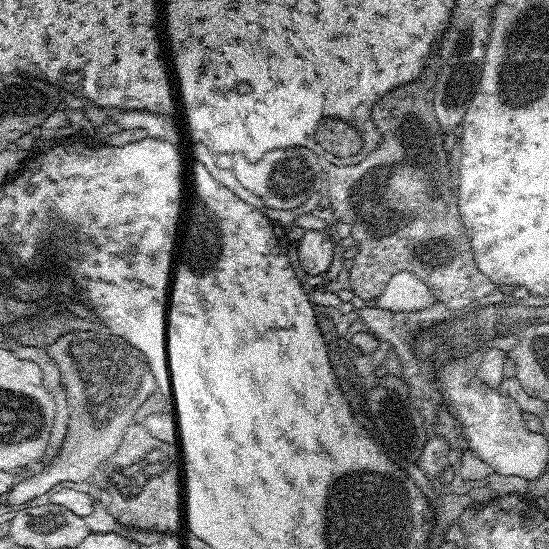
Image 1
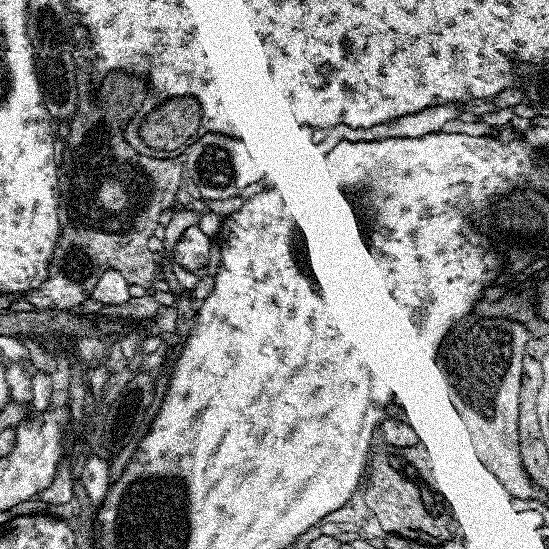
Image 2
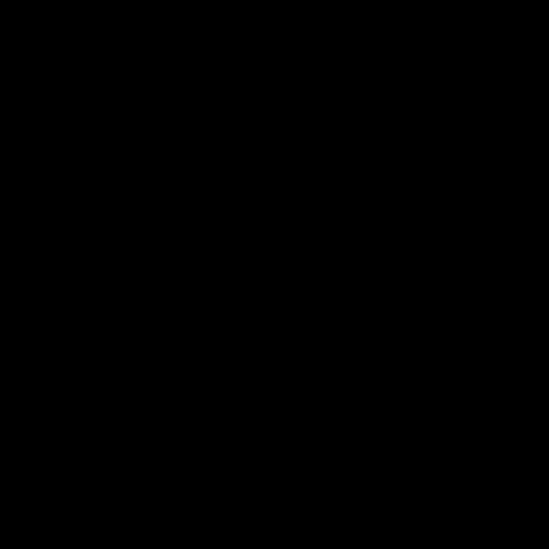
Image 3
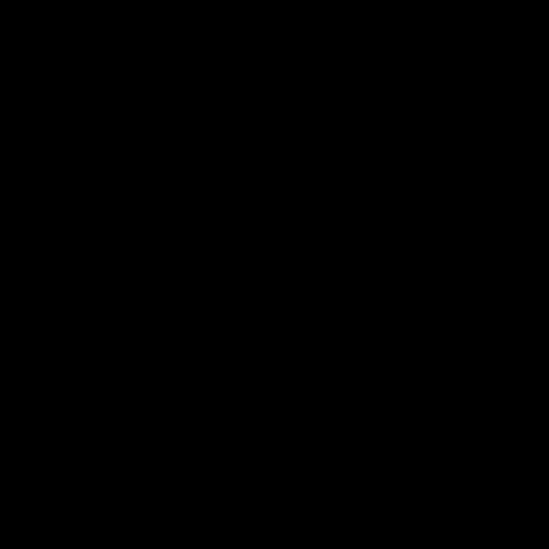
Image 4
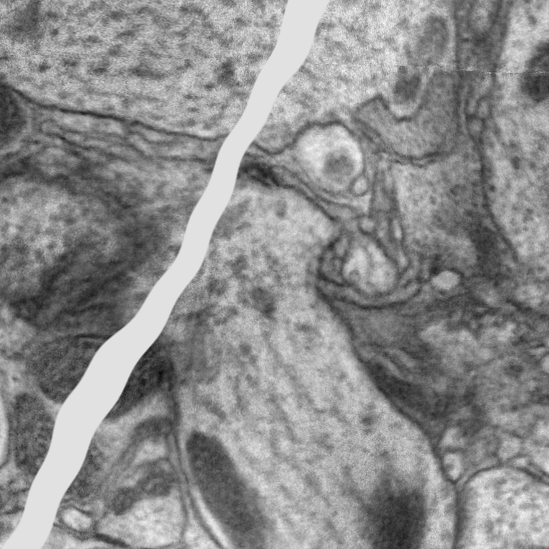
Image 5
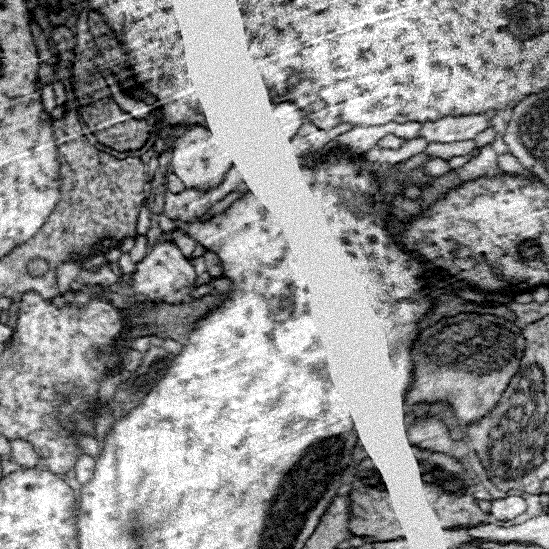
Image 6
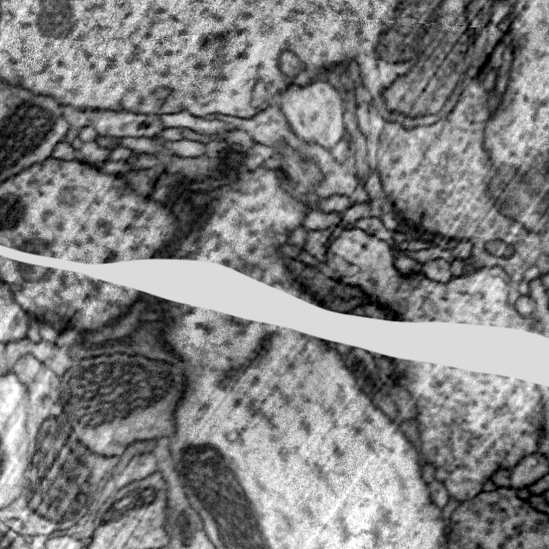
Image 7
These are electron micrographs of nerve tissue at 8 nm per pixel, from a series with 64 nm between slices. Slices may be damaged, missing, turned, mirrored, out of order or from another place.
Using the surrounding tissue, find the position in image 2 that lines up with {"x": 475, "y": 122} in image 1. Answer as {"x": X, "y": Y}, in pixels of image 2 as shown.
{"x": 40, "y": 129}

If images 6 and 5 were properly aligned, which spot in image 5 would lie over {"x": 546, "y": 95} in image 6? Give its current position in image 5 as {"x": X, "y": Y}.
{"x": 2, "y": 93}

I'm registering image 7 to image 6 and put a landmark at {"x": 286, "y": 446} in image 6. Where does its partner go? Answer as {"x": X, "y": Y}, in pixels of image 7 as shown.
{"x": 236, "y": 450}

